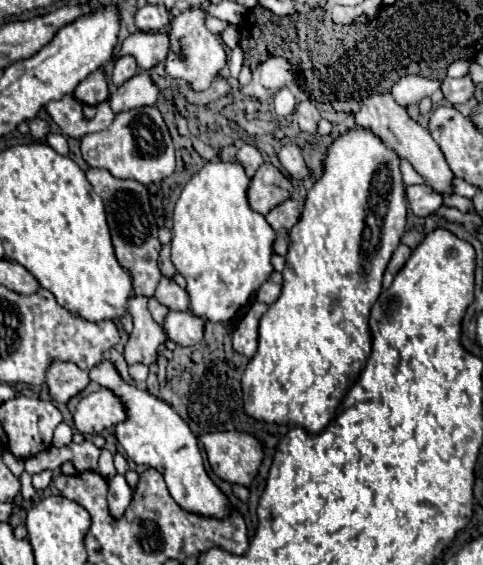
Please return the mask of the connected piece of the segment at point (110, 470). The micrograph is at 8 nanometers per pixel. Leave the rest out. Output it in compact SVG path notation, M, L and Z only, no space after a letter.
M102 449L100 453L100 461L98 461L98 469L96 469L102 477L106 477L108 481L116 475L116 469L114 469L114 463L112 463L112 453L108 449Z

